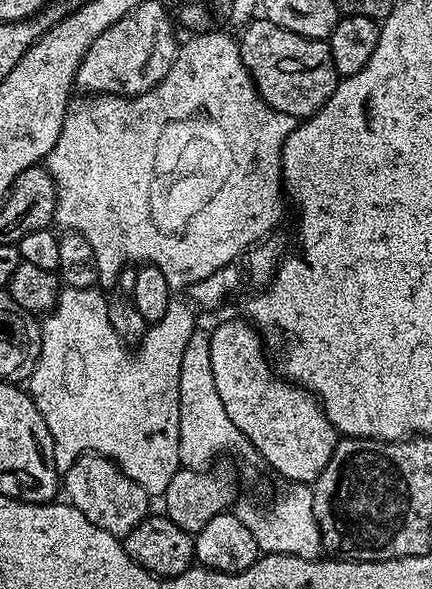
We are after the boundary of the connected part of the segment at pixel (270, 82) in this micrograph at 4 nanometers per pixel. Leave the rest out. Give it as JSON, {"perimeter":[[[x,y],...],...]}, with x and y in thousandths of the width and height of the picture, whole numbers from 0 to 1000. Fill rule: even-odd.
{"perimeter":[[[609,29],[586,31],[558,53],[565,54],[551,59],[556,95],[616,180],[664,195],[711,199],[755,178],[773,158],[782,129],[752,68],[671,56],[671,49],[653,49]]]}

